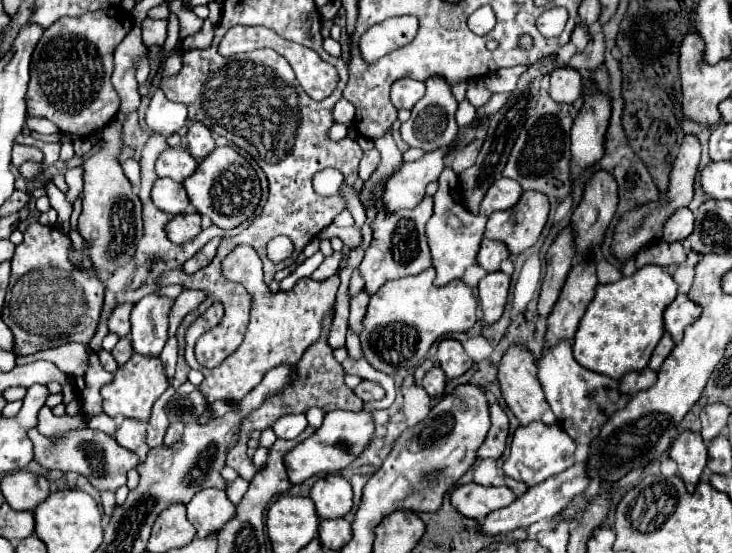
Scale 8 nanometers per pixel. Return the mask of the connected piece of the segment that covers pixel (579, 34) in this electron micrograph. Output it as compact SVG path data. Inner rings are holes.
M577 24L571 35L571 41L574 43L577 53L584 50L588 44L589 37L588 28Z

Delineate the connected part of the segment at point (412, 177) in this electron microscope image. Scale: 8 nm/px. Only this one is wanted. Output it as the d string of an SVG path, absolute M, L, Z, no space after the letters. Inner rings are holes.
M451 145L425 153L421 159L413 163L403 163L399 173L395 173L387 181L385 189L385 205L391 211L397 209L413 209L425 197L425 187L431 181L437 181L441 171L445 169L445 157Z

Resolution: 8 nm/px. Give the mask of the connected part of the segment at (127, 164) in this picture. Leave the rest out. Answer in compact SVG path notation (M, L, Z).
M125 159L125 161L121 161L121 167L123 167L123 173L127 175L127 179L133 185L139 185L139 163L135 159Z

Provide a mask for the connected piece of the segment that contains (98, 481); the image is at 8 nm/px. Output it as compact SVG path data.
M31 429L29 435L35 445L35 461L37 463L41 463L47 469L59 469L63 473L69 473L69 471L81 473L99 491L105 491L105 489L117 491L121 485L125 485L127 471L135 469L139 465L139 457L135 453L119 447L117 441L109 435L105 435L103 431L95 431L95 429L69 431L63 437L51 439L51 441L49 441L49 437L43 437L37 429Z

